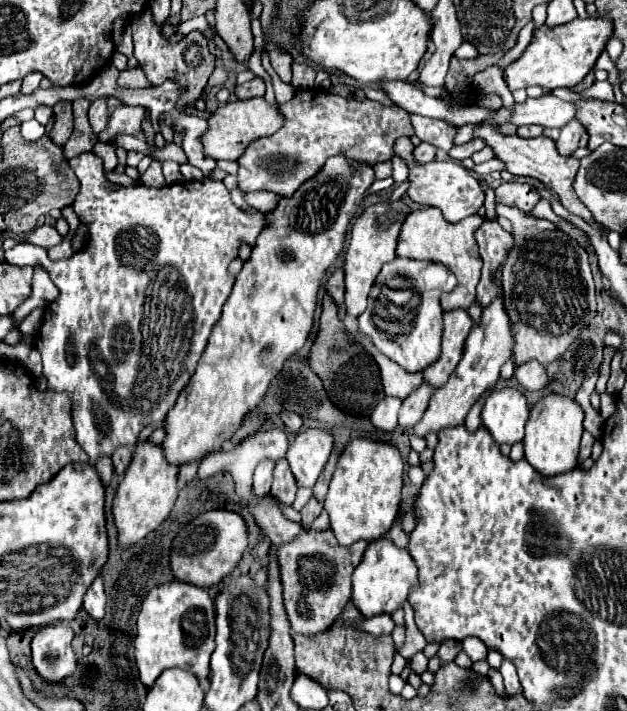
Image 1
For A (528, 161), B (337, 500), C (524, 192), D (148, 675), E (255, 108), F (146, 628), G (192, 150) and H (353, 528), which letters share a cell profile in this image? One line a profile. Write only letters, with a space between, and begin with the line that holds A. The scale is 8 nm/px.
A
B H
C
D F
E
G

